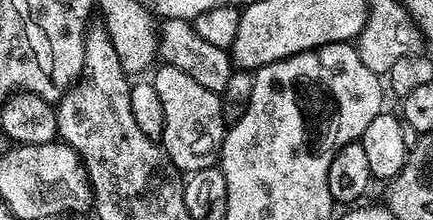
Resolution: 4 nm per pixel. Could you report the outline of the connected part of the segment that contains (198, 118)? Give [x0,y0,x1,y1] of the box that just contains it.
[153,64,225,174]

